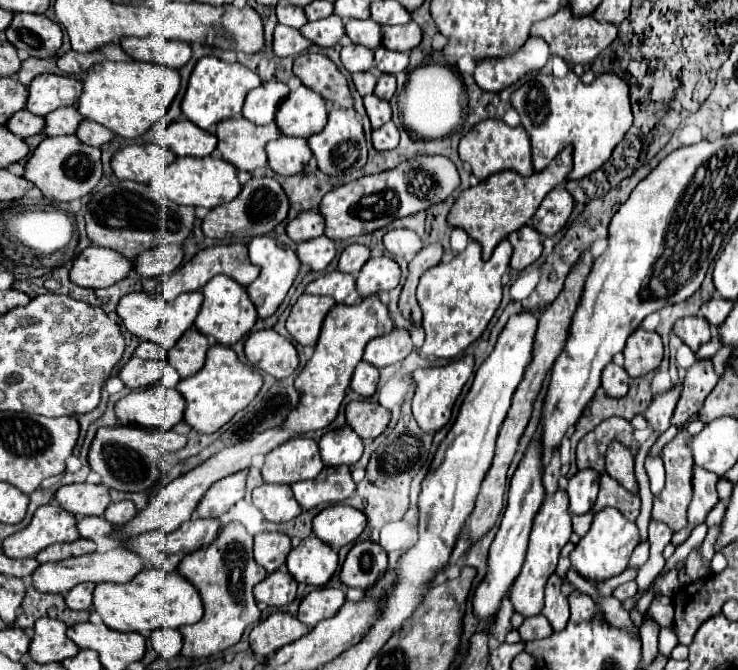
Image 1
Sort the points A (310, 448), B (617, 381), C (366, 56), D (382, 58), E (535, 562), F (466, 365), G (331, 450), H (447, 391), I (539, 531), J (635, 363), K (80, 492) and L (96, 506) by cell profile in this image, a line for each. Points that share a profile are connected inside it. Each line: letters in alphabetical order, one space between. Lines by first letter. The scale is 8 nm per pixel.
A
B
C
D
E I
F H
G
J
K L

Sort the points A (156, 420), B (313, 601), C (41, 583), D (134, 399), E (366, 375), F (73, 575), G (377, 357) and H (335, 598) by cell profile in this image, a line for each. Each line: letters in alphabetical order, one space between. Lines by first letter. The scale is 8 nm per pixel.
A D
B H
C F
E
G

